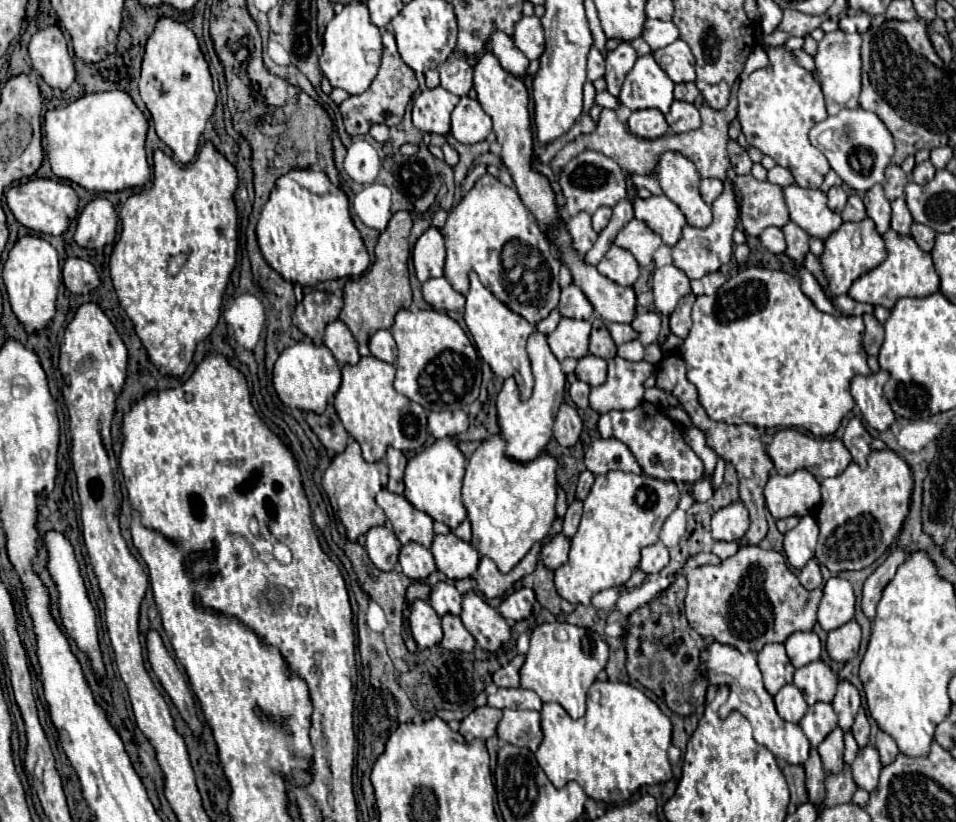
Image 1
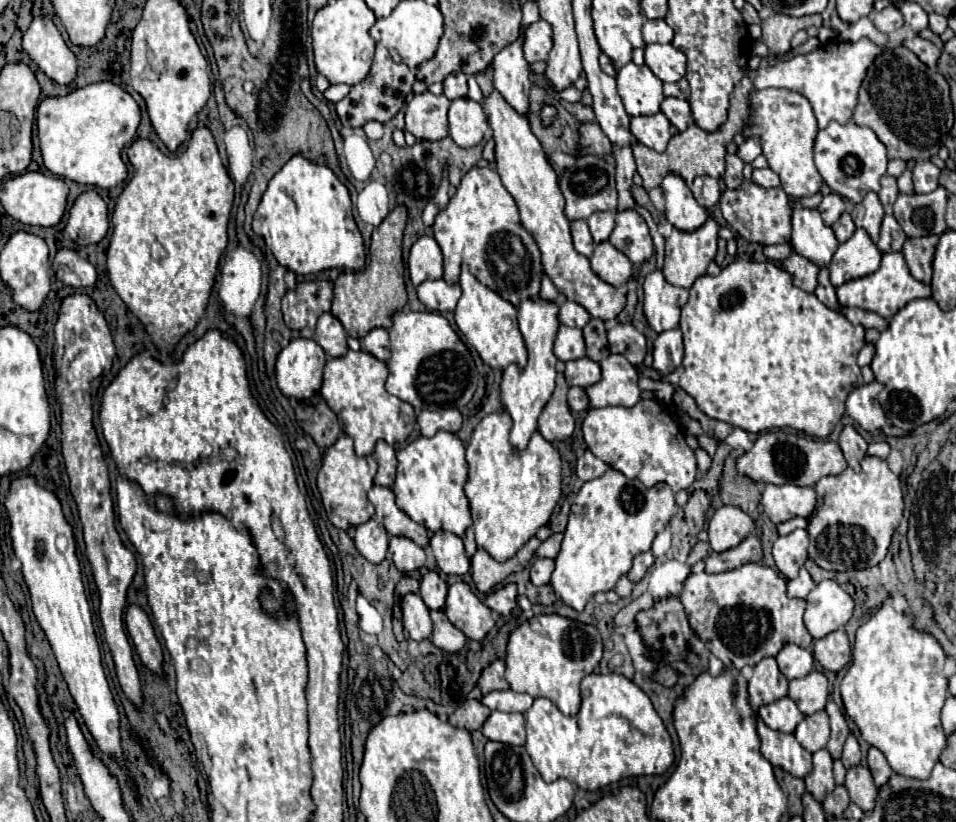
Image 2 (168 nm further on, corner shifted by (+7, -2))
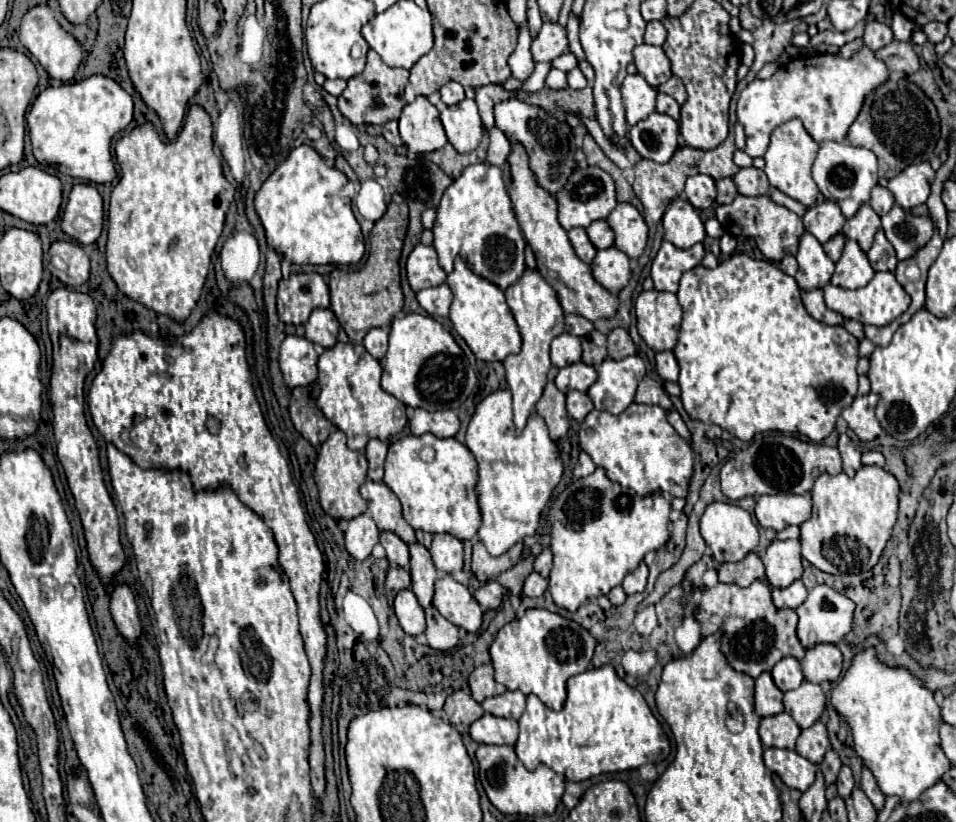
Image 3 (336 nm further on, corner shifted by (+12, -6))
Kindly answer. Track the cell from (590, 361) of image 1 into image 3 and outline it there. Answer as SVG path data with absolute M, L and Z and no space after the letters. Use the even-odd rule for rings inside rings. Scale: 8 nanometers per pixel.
M576 362L570 366L560 368L558 376L556 376L556 386L558 390L562 390L564 394L570 390L582 390L586 392L594 382L596 382L596 370L584 362Z

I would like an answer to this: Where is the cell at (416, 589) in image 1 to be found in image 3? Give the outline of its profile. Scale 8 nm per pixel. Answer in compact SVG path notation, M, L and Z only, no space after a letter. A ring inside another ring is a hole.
M390 564L388 576L386 576L386 594L396 596L400 590L410 588L410 572L406 568Z

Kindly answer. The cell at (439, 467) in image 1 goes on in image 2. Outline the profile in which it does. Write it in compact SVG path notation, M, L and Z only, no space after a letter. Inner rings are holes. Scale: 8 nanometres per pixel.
M437 432L431 438L419 436L405 448L397 450L397 478L393 484L393 492L397 498L397 506L415 522L423 524L429 530L447 530L457 536L463 536L463 532L473 524L471 512L469 512L469 500L465 496L465 480L467 480L467 460L465 460L465 444L457 438L457 434L451 432Z

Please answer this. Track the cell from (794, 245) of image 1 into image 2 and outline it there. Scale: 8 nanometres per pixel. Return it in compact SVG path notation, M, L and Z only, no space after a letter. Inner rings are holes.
M793 254L783 262L783 268L793 276L793 284L797 288L801 288L803 292L811 292L811 294L815 292L819 268L813 262L803 258L801 254Z

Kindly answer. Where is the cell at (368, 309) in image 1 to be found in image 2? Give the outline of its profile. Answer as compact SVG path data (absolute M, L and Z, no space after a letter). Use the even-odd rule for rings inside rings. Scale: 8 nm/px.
M399 204L389 216L373 230L371 240L371 262L367 268L357 272L341 272L335 280L335 298L331 314L337 316L345 328L345 332L353 338L363 338L369 330L381 326L391 328L391 316L399 312L407 304L405 280L403 280L403 258L401 258L401 240L407 222L407 208Z

